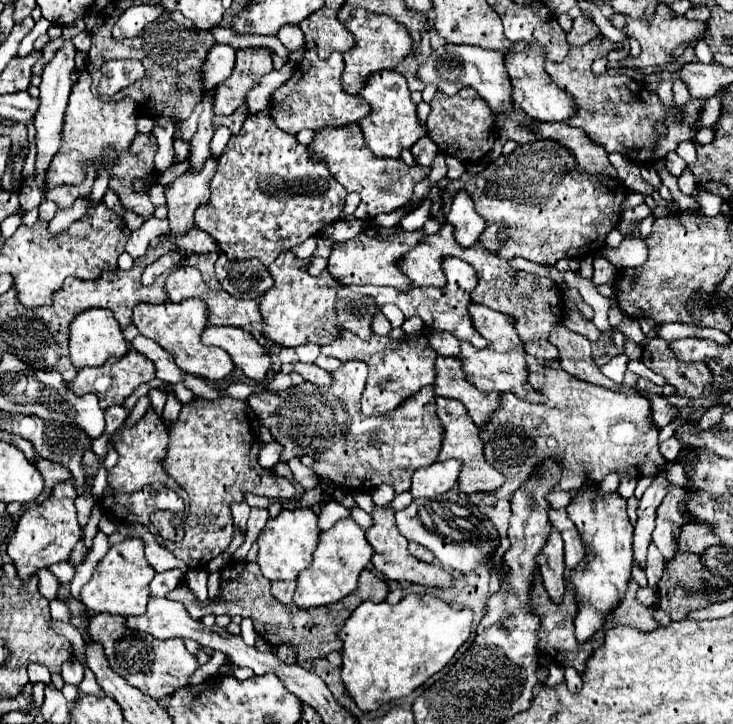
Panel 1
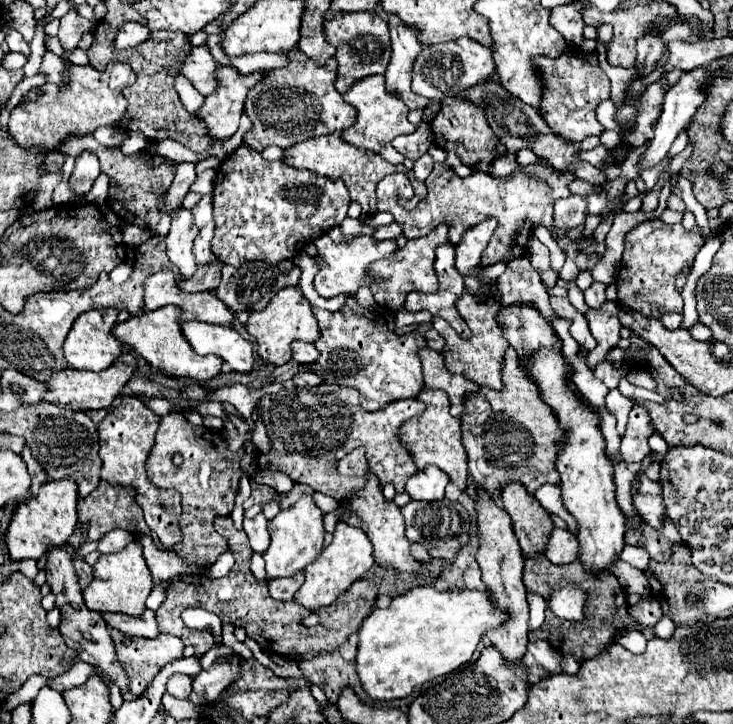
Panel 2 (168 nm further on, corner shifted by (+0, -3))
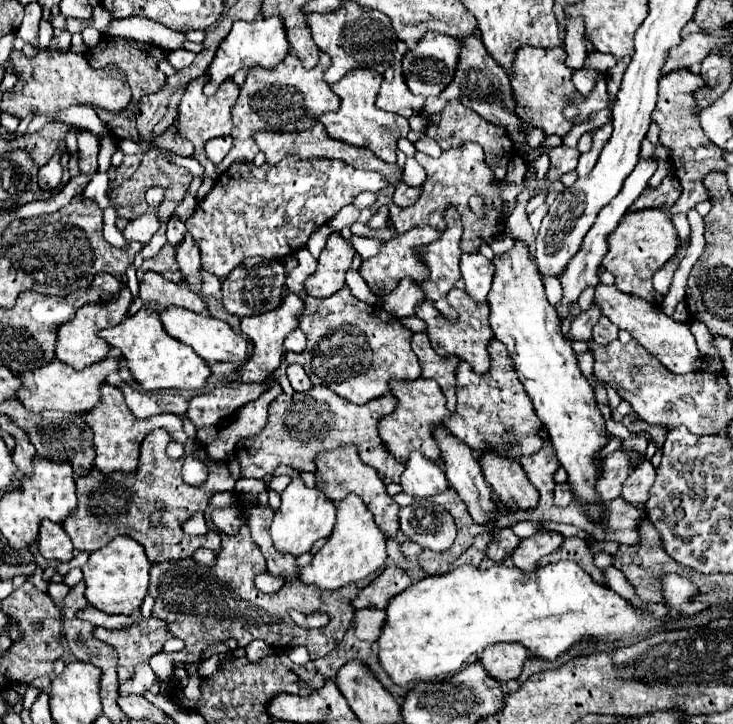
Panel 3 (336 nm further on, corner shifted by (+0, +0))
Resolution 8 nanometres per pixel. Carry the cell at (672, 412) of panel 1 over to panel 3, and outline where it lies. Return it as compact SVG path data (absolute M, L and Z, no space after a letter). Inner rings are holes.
M615 450L613 454L607 454L603 460L603 472L597 482L597 492L603 502L609 502L617 496L621 496L621 486L625 478L629 476L629 458L635 454L635 450Z

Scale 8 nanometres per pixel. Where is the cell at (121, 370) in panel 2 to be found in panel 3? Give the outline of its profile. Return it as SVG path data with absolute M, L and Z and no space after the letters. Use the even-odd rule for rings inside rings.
M107 358L103 362L97 362L85 370L75 370L65 362L53 360L51 364L35 370L35 372L25 372L19 374L23 386L17 392L17 398L23 402L25 408L33 412L43 412L43 410L61 410L61 412L77 412L83 414L85 410L93 410L97 402L101 402L101 384L105 378L119 370L119 360L117 358Z

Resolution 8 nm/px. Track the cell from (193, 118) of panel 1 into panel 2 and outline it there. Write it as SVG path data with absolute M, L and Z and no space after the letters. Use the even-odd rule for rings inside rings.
M205 45L201 47L191 47L189 55L183 61L181 73L193 83L193 87L205 95L205 93L213 93L215 85L213 85L213 69L215 69L215 61L209 53L209 49Z

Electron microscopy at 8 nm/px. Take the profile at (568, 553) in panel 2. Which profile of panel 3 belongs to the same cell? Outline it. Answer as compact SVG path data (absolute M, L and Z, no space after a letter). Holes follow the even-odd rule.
M543 530L537 532L531 538L525 538L511 554L511 560L517 568L521 568L521 572L531 572L535 568L535 562L551 552L555 552L557 548L563 546L565 536L559 532L551 532L551 530Z

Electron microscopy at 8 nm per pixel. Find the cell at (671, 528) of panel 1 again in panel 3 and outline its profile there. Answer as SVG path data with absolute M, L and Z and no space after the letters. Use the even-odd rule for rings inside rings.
M649 460L641 462L625 480L621 496L633 504L633 506L643 506L649 500L649 488L655 482L655 468L651 466Z

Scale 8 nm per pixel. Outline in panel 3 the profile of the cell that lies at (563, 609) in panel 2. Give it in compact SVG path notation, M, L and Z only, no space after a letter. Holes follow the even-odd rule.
M559 560L531 574L523 574L511 564L493 564L483 572L479 572L475 566L459 566L441 576L425 576L389 600L385 608L387 620L377 640L379 664L397 686L409 686L413 682L427 682L451 676L459 672L473 654L479 654L481 650L497 642L519 642L533 656L553 660L583 638L623 640L645 636L649 630L661 628L665 620L675 620L681 616L681 608L691 600L691 596L697 594L697 586L677 574L667 574L663 580L663 592L669 610L667 614L663 614L663 618L657 618L655 614L633 610L627 600L623 600L611 588L595 584L591 576L571 560Z

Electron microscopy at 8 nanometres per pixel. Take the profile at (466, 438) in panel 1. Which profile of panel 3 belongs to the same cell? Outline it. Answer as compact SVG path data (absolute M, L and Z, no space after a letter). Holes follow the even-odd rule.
M395 380L391 382L391 394L399 400L397 408L393 414L381 418L379 422L379 436L385 442L385 446L389 448L389 452L399 460L399 462L407 462L409 460L409 452L411 450L419 450L423 452L427 458L439 462L441 460L441 450L437 446L435 440L435 428L443 426L443 420L449 418L449 410L445 406L445 396L441 394L441 388L437 386L437 382L433 380Z

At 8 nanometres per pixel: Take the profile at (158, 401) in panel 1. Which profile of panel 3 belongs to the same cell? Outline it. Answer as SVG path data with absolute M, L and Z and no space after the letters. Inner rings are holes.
M153 430L147 434L147 438L141 444L141 458L139 458L139 470L133 476L127 474L111 474L113 478L101 474L97 468L89 472L89 478L77 480L77 500L79 506L71 518L65 520L63 530L71 538L73 546L77 550L95 552L97 548L103 548L109 544L115 536L129 536L135 538L147 552L147 558L151 562L161 560L181 560L189 558L195 550L207 548L219 554L221 550L221 538L217 532L209 532L203 536L189 536L183 532L181 524L189 520L195 512L203 512L209 504L209 498L217 492L231 492L235 488L235 480L229 474L229 468L223 460L211 460L203 446L197 446L193 456L197 456L207 468L207 480L199 486L191 486L183 482L181 468L185 458L173 460L165 454L167 444L171 442L167 430ZM165 506L165 516L159 524L149 522L149 514Z

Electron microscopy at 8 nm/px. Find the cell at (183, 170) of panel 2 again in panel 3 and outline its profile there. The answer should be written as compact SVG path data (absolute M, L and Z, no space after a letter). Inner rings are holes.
M171 216L167 220L167 240L177 246L181 240L183 240L183 234L185 234L185 224L179 220L179 216Z

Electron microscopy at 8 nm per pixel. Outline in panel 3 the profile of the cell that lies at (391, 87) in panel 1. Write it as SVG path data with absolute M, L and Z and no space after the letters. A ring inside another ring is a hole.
M353 70L343 76L339 82L331 84L331 90L341 98L341 108L337 112L323 114L319 120L325 124L325 130L331 138L347 142L351 146L371 148L381 160L395 162L397 140L407 136L409 122L400 115L385 110L377 110L377 90L381 86L381 74L375 70Z

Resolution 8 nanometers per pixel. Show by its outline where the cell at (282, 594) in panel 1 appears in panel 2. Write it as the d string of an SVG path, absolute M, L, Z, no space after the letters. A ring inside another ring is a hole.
M295 573L291 577L279 577L279 579L269 579L269 593L277 601L289 601L295 597L297 589L303 583L303 573Z

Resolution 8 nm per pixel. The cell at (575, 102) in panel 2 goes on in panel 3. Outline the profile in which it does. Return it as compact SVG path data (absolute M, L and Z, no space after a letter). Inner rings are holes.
M523 46L521 50L517 50L517 56L515 56L515 62L513 62L511 86L513 86L513 92L515 92L515 100L517 100L517 114L529 126L541 128L545 134L565 136L565 134L569 134L569 130L575 124L589 122L593 112L599 112L607 106L609 96L607 96L605 74L599 72L595 88L589 94L581 94L581 92L577 92L577 88L571 82L573 70L569 66L565 66L565 58L567 58L567 54L565 52L557 54L557 48L545 50L545 48ZM569 104L573 104L579 112L575 120L567 120L565 114L563 114Z

